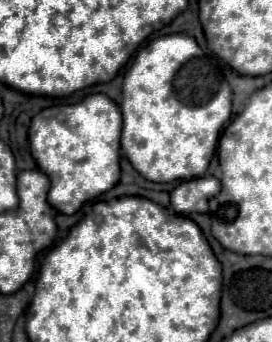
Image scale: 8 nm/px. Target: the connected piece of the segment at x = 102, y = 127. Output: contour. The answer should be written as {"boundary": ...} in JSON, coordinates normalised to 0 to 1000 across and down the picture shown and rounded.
{"boundary":[[[375,272],[324,278],[294,301],[154,319],[110,365],[110,442],[147,500],[184,523],[176,594],[272,629],[316,588],[404,558],[441,523],[441,383],[449,336],[434,307]]]}

